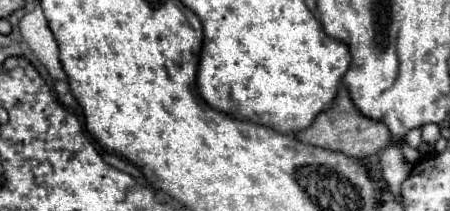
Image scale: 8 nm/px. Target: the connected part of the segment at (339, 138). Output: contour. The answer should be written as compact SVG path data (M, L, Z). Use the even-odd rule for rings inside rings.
M339 87L333 105L327 111L323 111L321 115L317 115L317 119L307 129L295 133L295 139L301 143L307 143L307 145L321 147L321 149L341 151L341 153L355 157L355 159L369 157L369 155L381 151L383 147L387 147L391 143L389 129L379 121L373 121L373 119L359 115L351 97L349 97L349 91L345 87Z

